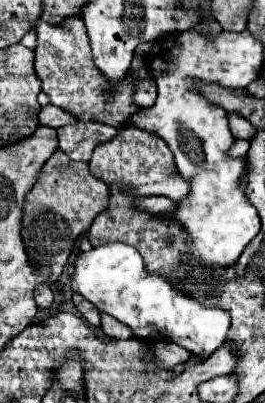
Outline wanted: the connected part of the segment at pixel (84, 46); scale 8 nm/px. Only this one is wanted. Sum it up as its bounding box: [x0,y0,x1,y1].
[36,17,156,127]

